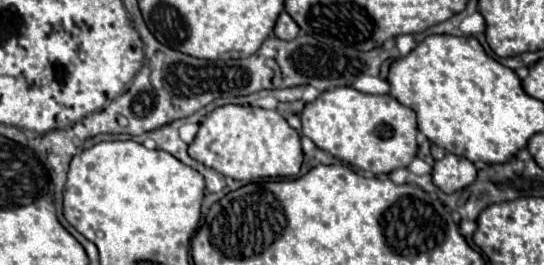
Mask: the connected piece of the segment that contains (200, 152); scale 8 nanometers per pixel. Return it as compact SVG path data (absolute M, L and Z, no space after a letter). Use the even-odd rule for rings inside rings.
M224 105L206 115L200 121L200 131L196 139L188 147L188 155L204 163L206 167L212 167L214 171L220 171L224 177L242 181L252 181L260 177L296 177L302 167L302 147L298 131L292 129L278 111L266 111L252 105Z

